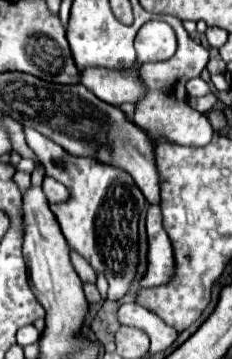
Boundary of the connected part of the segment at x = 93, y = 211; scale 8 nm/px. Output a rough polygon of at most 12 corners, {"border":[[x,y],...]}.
{"border":[[31,127],[69,247],[107,275],[135,279],[143,193],[123,169],[75,157]]}

